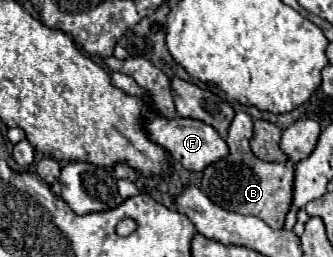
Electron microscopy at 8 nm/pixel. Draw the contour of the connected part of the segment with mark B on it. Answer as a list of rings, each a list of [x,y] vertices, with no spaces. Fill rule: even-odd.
[[[237,113],[227,135],[229,155],[215,165],[203,171],[201,189],[207,197],[227,209],[241,215],[255,215],[263,219],[271,229],[283,229],[285,215],[291,207],[294,185],[294,164],[287,160],[282,163],[259,161],[250,149],[250,139],[253,137],[253,117],[249,113]]]

